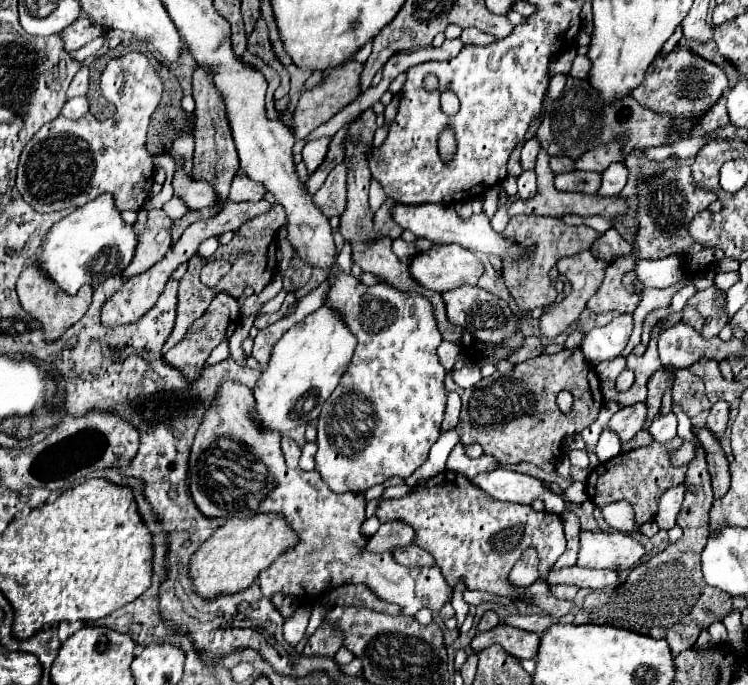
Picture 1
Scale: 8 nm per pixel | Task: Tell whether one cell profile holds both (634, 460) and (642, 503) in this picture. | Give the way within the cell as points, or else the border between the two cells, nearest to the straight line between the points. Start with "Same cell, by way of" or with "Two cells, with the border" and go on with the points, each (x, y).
Same cell, by way of (637, 482)

